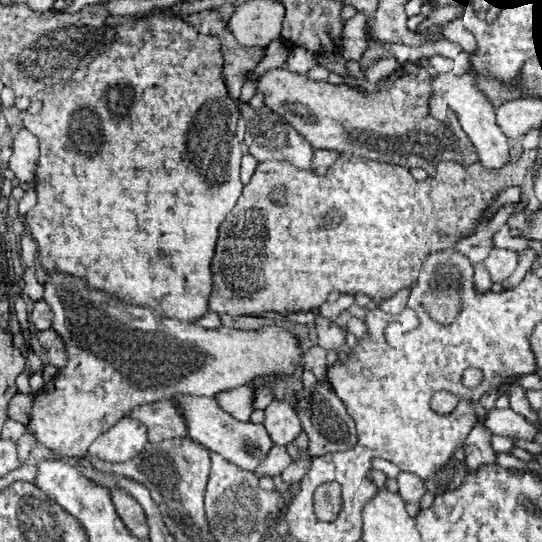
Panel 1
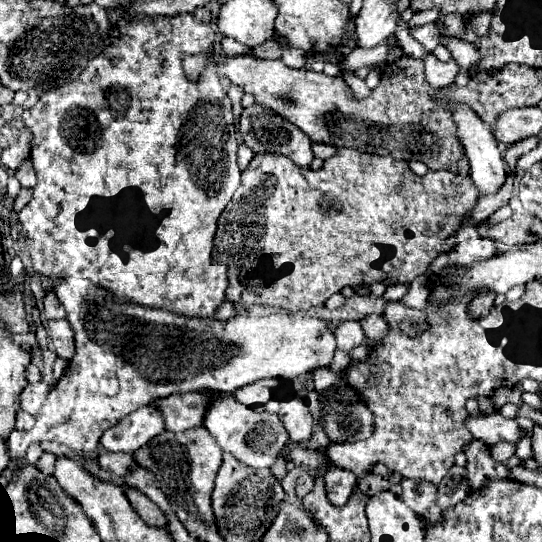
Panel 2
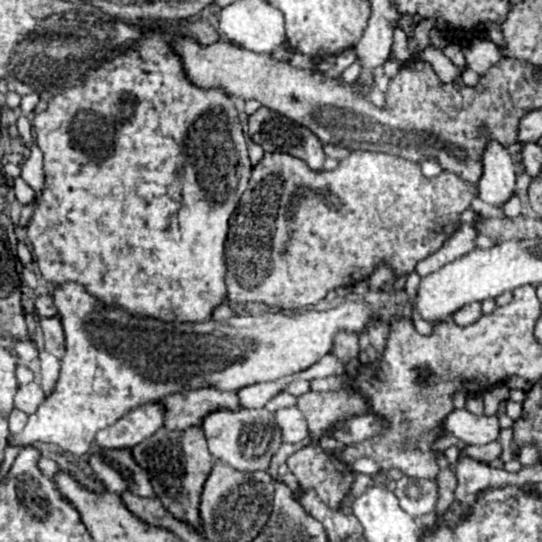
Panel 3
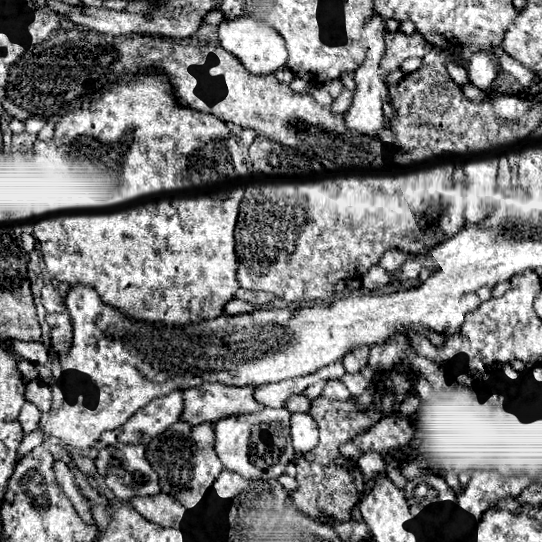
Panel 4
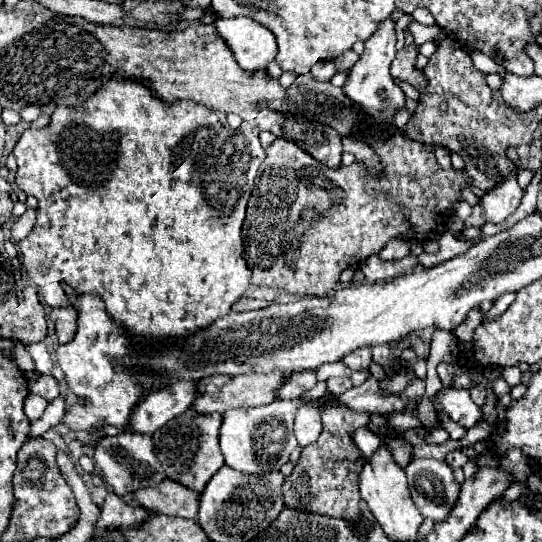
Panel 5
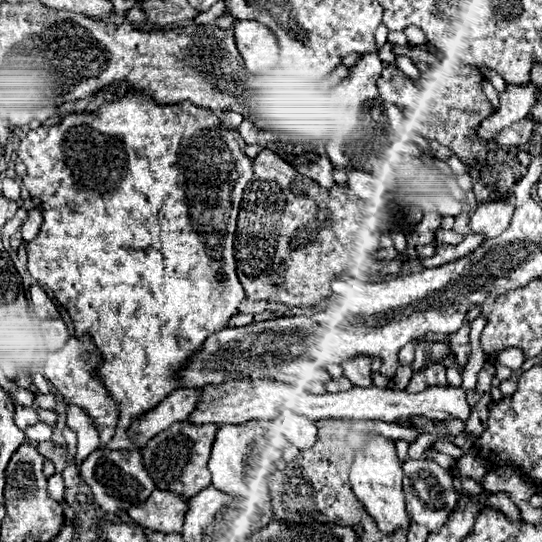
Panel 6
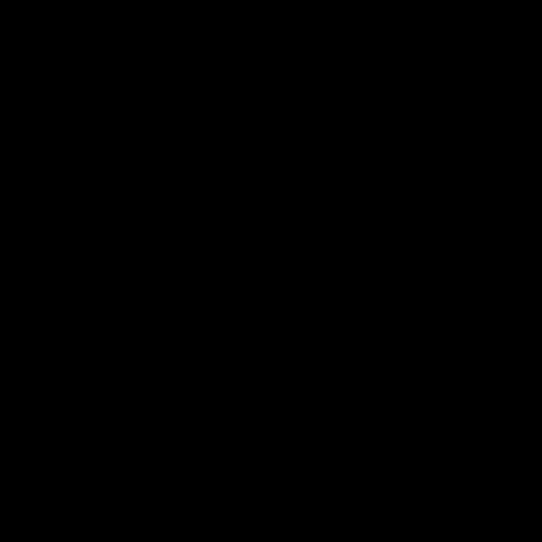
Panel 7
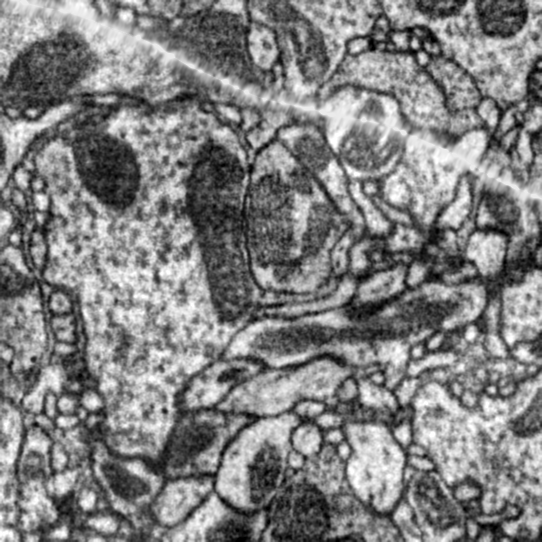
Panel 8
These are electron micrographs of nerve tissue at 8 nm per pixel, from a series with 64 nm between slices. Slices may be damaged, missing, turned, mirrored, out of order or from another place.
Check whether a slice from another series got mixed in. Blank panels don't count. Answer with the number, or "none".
none

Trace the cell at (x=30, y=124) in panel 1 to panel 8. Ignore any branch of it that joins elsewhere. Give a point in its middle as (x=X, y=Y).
(x=146, y=224)

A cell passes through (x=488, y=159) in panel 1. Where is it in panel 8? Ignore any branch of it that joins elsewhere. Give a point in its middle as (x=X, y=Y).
(x=486, y=248)

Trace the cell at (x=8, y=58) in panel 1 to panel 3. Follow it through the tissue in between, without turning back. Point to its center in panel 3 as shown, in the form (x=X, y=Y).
(x=36, y=43)

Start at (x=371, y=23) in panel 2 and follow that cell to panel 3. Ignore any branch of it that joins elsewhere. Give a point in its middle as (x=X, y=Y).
(x=377, y=42)

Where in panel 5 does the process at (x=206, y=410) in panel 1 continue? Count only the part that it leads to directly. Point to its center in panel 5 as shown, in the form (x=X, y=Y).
(x=253, y=441)

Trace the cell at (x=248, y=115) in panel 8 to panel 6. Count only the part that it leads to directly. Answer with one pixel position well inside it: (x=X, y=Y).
(x=309, y=156)

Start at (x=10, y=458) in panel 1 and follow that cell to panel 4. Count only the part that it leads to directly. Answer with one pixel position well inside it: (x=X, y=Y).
(x=116, y=365)

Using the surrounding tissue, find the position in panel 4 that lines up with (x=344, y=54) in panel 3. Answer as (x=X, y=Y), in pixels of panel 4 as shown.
(x=345, y=76)

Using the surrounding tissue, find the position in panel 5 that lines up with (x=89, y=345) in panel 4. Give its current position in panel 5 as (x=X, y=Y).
(x=91, y=341)

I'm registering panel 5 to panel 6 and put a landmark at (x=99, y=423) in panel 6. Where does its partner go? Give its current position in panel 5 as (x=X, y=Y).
(x=111, y=409)

